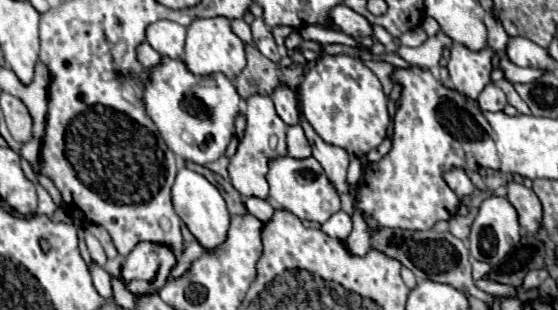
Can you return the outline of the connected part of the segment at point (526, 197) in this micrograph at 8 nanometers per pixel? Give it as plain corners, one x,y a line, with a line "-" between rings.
510,182
508,184
508,200
512,202
512,206
516,206
520,224
526,232
534,234
542,228
540,226
542,206
530,188
526,188
524,184
518,184
518,182

